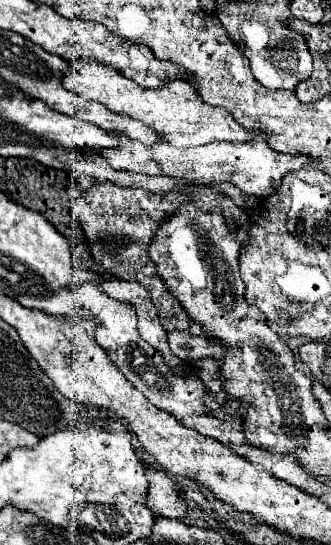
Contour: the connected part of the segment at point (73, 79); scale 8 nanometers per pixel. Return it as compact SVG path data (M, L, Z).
M71 60L71 72L63 78L63 82L71 92L81 94L87 100L101 102L103 106L107 106L117 114L143 122L145 126L159 132L175 148L201 146L215 140L231 140L231 142L249 140L259 134L239 126L225 108L217 108L199 100L199 94L195 92L193 84L189 84L187 80L171 80L163 88L149 90L149 88L141 88L133 80L127 80L121 72L117 72L107 64L101 64L95 60L93 62Z

